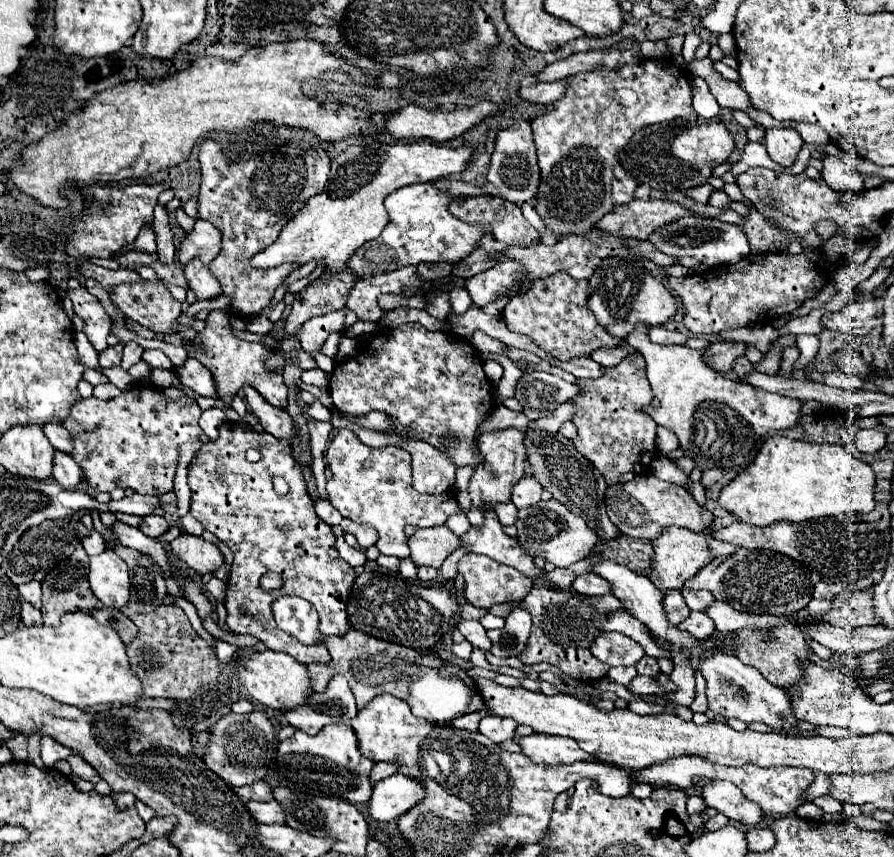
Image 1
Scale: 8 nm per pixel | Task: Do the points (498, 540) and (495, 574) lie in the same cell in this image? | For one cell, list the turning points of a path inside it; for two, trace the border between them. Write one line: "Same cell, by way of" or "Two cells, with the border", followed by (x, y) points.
Two cells, with the border (467, 553), (490, 557), (496, 563), (517, 569), (522, 575), (531, 579), (534, 585)

